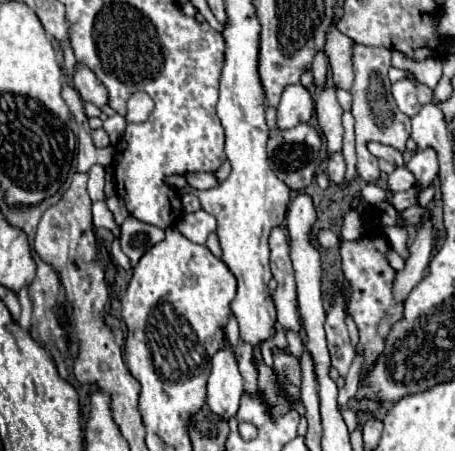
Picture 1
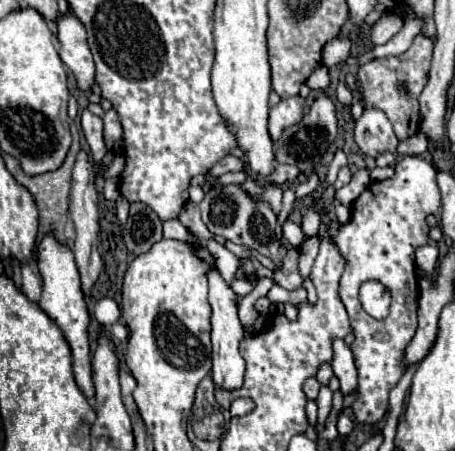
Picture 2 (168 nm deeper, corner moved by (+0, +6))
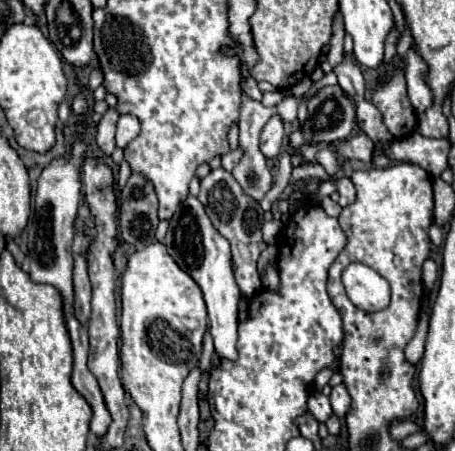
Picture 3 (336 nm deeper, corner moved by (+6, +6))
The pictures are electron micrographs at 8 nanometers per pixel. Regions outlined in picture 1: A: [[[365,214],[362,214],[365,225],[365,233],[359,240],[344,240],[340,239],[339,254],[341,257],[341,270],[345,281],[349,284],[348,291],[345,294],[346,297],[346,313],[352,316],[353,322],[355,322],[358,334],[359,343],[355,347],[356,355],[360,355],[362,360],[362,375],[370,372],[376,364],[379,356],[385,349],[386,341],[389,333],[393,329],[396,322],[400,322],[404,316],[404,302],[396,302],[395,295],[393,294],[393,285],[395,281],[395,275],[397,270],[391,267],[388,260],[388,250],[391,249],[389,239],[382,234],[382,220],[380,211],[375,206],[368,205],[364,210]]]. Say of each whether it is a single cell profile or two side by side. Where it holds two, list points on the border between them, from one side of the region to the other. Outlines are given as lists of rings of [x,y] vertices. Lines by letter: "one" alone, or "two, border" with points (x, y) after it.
A: one

